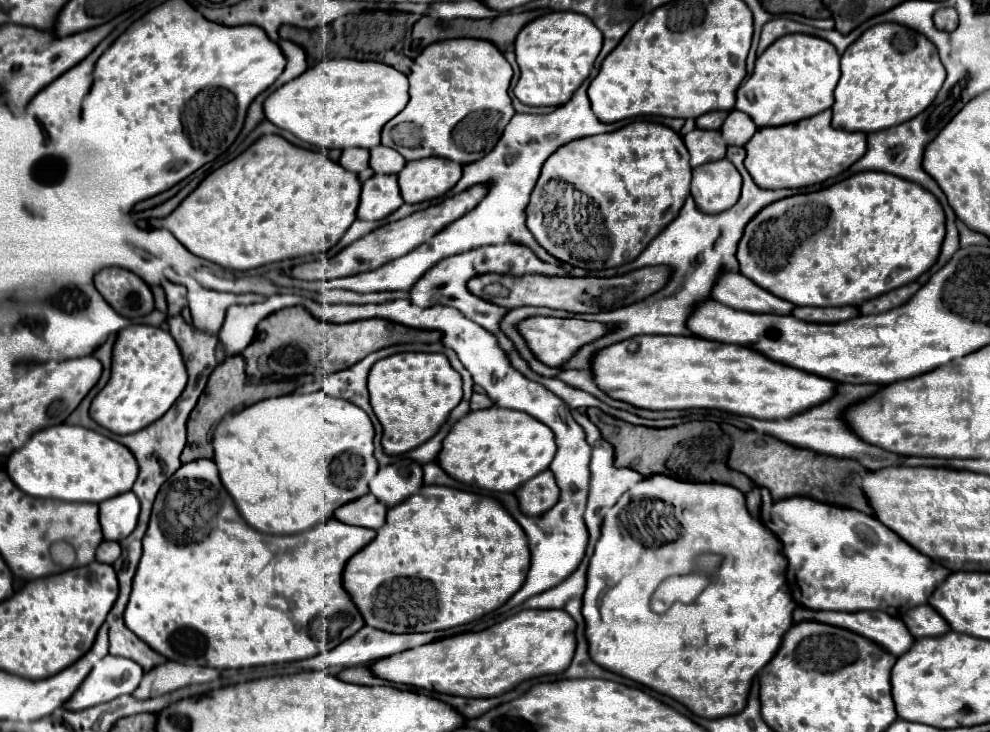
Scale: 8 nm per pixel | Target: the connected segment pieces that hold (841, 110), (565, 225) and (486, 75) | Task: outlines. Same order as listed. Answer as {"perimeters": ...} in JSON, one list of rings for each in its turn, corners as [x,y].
{"perimeters":[[[[898,23],[874,25],[866,33],[862,33],[860,39],[856,39],[842,55],[842,77],[834,91],[836,103],[832,105],[832,127],[844,131],[872,133],[910,121],[934,101],[944,79],[946,71],[938,59],[938,51],[922,33]]],[[[648,121],[566,143],[542,167],[526,225],[552,257],[574,267],[596,271],[630,263],[682,209],[692,177],[688,159],[676,131]]],[[[448,39],[428,45],[410,69],[410,101],[402,113],[388,121],[382,129],[382,145],[396,149],[406,161],[426,157],[444,157],[460,165],[474,163],[488,155],[500,139],[506,123],[512,119],[514,109],[508,95],[512,67],[504,55],[484,39]]]]}

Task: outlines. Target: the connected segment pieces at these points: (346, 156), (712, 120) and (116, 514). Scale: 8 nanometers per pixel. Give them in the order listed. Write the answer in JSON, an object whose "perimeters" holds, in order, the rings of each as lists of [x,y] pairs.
{"perimeters":[[[[344,149],[340,165],[352,173],[360,173],[368,167],[368,149]]],[[[716,111],[716,113],[704,113],[696,119],[698,129],[720,129],[724,119],[728,117],[726,111]]],[[[128,491],[118,497],[100,503],[100,525],[104,531],[104,539],[108,541],[122,541],[126,539],[138,521],[140,501],[138,497]]]]}

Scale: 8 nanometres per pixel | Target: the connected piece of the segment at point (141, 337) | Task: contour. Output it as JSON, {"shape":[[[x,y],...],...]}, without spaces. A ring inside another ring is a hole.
{"shape":[[[130,325],[118,333],[112,355],[112,377],[94,397],[90,417],[116,435],[136,433],[158,421],[180,397],[186,383],[188,371],[172,335],[162,327]]]}

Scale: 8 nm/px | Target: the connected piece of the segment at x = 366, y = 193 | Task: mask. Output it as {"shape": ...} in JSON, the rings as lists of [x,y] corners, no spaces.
{"shape":[[[372,175],[362,183],[362,195],[358,205],[358,219],[380,221],[386,219],[402,205],[396,175]]]}

